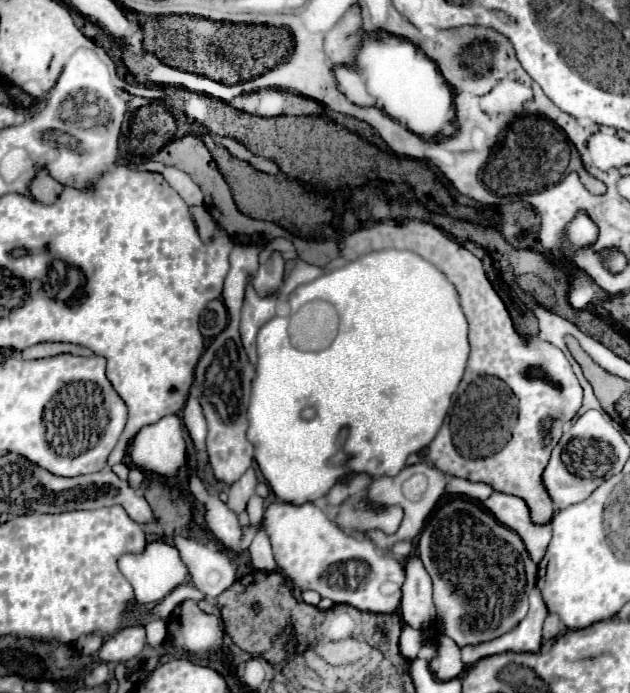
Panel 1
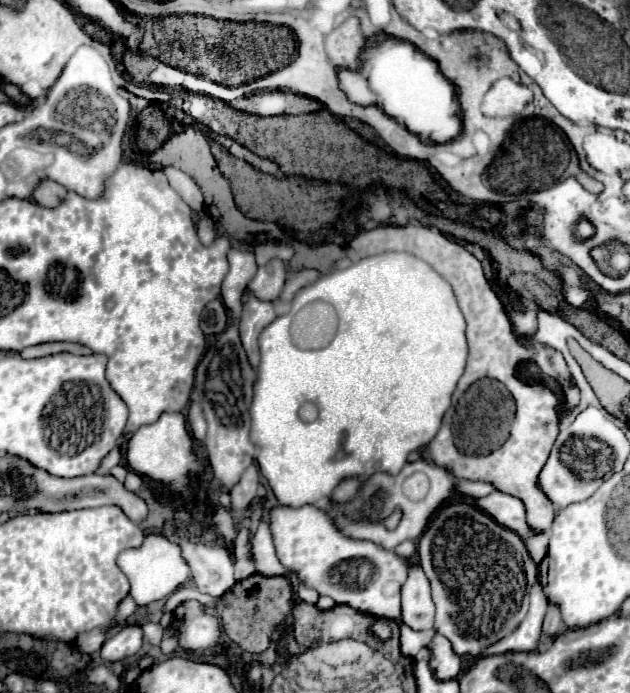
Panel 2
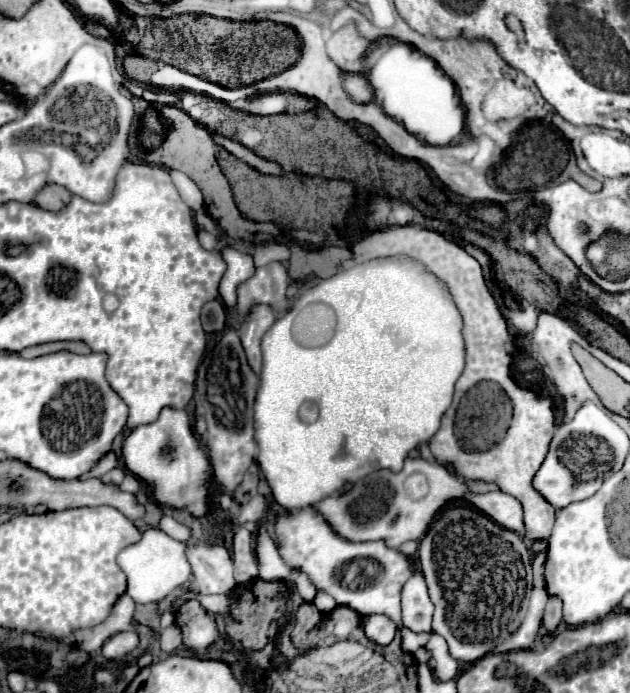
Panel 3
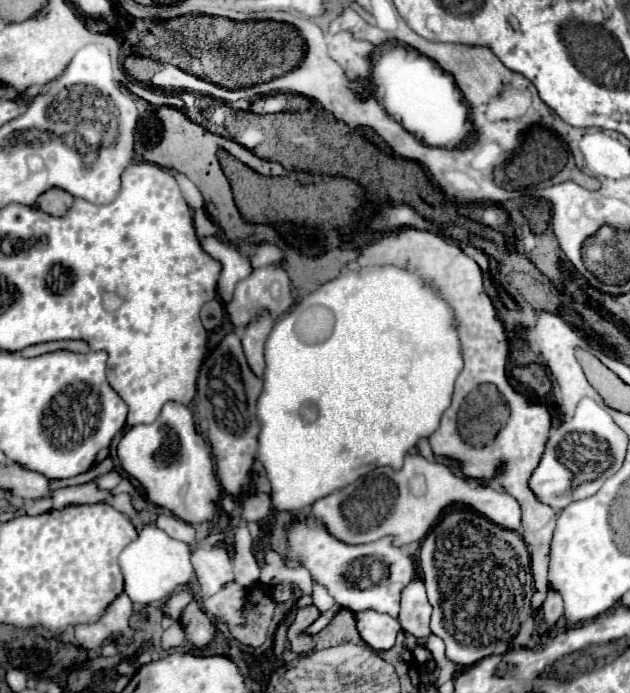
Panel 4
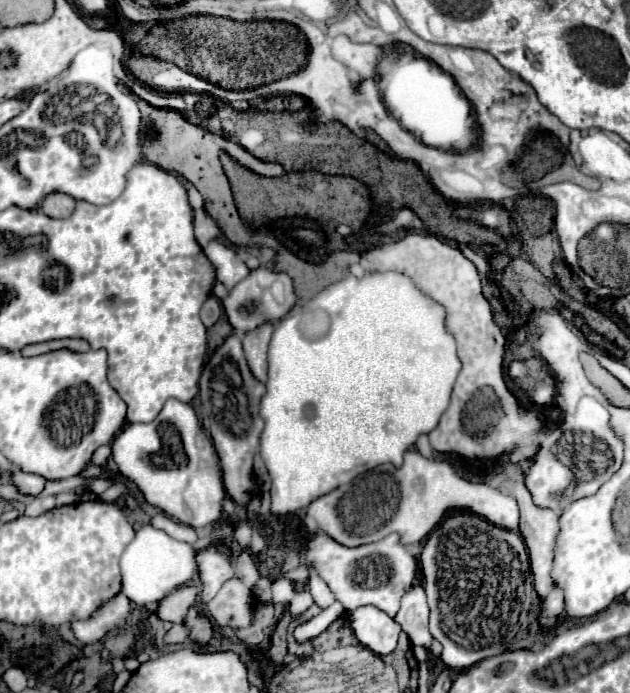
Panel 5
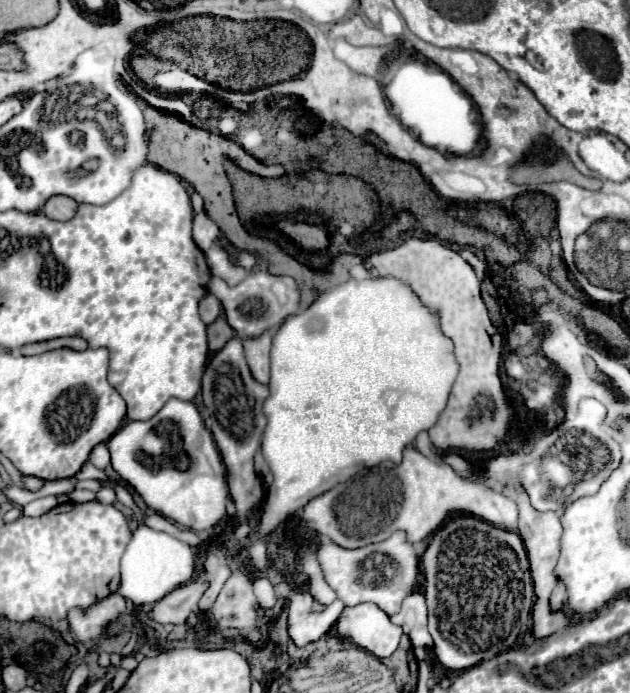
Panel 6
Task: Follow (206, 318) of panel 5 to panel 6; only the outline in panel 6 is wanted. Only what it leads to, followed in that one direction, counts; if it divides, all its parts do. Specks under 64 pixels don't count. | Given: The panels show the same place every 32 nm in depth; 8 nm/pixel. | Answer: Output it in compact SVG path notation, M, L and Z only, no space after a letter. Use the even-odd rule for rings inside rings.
M206 294L206 298L200 302L200 318L202 322L208 326L212 324L222 312L222 304L218 302L218 298L214 294Z

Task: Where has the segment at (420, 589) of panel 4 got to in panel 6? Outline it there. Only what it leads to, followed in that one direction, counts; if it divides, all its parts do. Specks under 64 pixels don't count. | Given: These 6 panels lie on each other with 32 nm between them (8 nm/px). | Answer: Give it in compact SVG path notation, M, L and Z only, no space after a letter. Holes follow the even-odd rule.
M414 590L402 602L402 609L390 618L394 624L402 626L402 630L412 640L412 646L432 648L432 636L428 632L428 610L426 598L422 590Z

